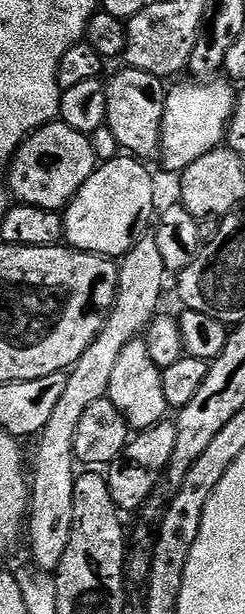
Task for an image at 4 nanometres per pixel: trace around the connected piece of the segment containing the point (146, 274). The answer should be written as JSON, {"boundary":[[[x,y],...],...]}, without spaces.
{"boundary":[[[147,234],[135,241],[126,256],[118,261],[119,285],[117,298],[107,324],[93,338],[93,342],[77,358],[77,362],[67,372],[65,390],[53,409],[49,422],[40,430],[39,445],[35,448],[35,461],[29,464],[29,515],[25,520],[27,539],[31,542],[32,563],[41,571],[54,573],[64,557],[73,528],[73,486],[77,475],[77,461],[73,438],[77,432],[77,422],[93,406],[93,402],[104,399],[109,390],[109,378],[113,374],[117,357],[121,350],[129,346],[155,319],[160,311],[159,299],[163,296],[163,279],[169,276],[165,262],[157,248],[154,235]]]}

